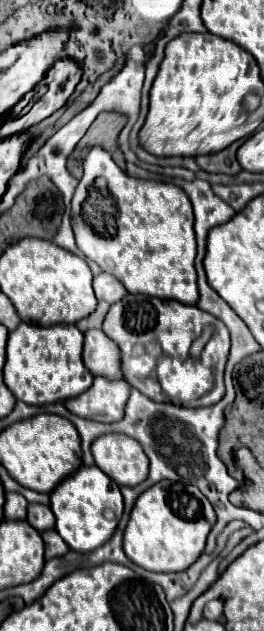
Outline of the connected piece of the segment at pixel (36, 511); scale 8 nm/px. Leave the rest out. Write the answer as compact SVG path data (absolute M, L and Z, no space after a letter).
M28 505L28 523L36 527L36 531L48 531L54 527L56 519L48 505Z

